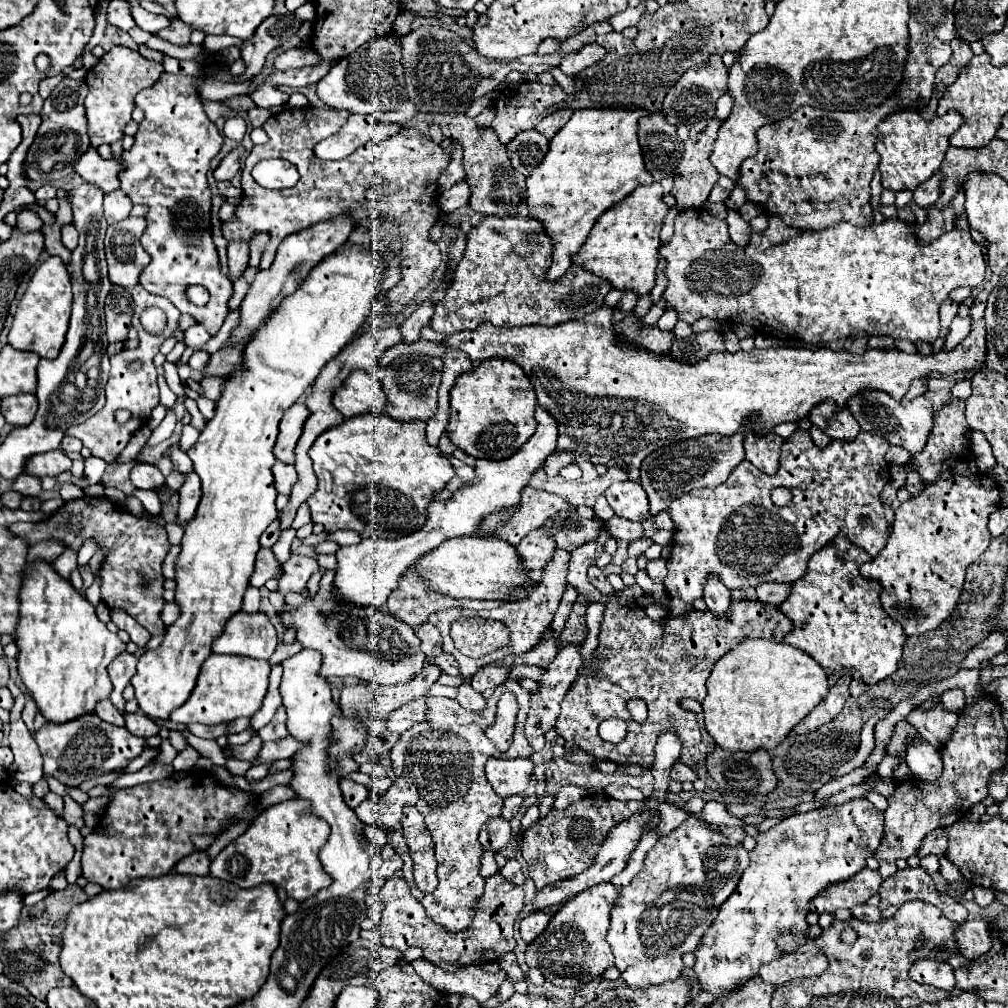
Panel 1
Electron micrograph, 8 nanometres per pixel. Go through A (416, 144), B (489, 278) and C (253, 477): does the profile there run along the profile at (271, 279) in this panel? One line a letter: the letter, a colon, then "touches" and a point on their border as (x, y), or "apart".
A: touches (307, 228)
B: apart
C: touches (277, 306)

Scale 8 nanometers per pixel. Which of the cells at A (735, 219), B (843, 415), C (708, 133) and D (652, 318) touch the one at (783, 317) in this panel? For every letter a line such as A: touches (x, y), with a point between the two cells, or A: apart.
A: touches (734, 240)
B: apart
C: touches (692, 208)
D: touches (666, 302)

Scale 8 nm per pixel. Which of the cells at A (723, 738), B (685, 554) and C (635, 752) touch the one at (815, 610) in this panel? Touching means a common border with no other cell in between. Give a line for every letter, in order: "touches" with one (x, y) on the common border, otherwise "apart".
A: touches (824, 672)
B: touches (827, 544)
C: touches (788, 618)

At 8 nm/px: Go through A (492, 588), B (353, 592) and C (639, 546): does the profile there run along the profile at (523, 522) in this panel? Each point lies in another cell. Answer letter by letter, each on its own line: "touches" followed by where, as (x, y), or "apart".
A: touches (504, 540)
B: touches (520, 495)
C: apart

